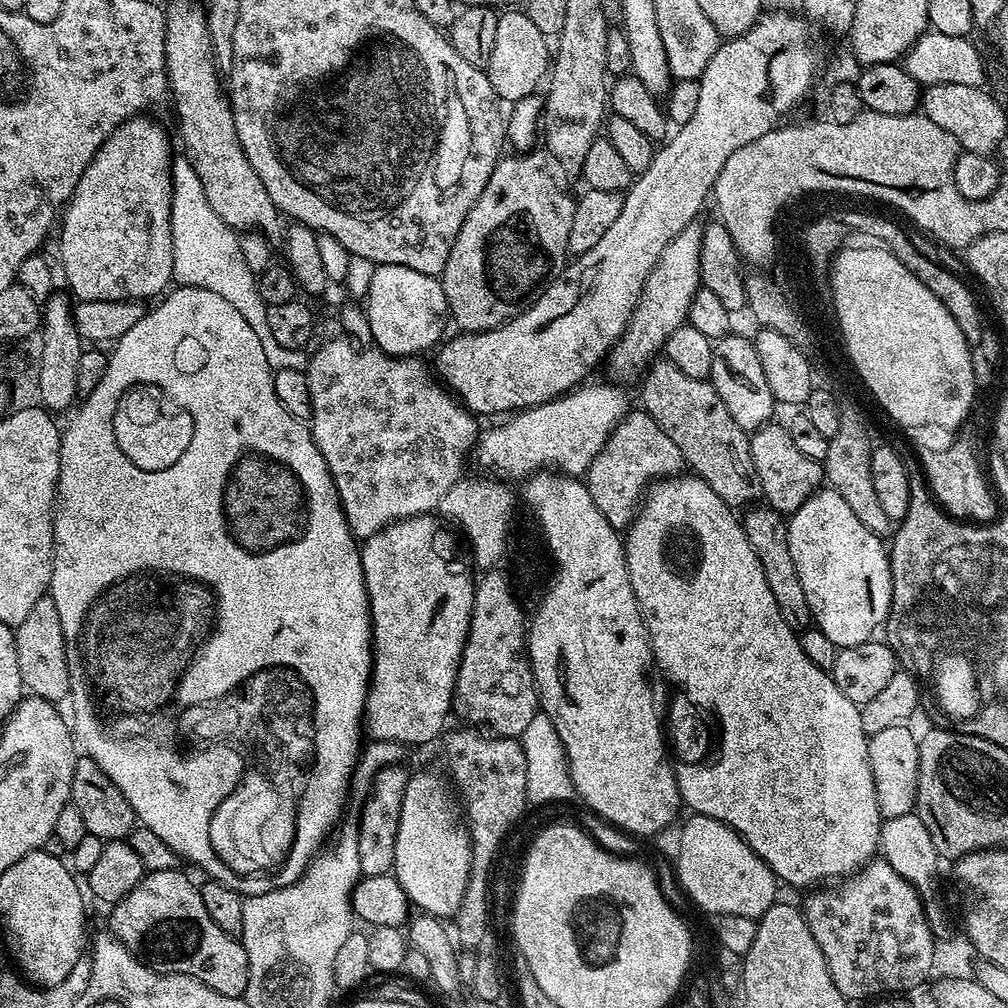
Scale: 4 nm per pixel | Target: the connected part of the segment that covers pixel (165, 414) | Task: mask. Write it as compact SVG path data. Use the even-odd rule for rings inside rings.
M140 393L128 394L128 398L122 400L116 416L116 434L118 434L118 448L124 454L124 460L133 463L137 471L144 473L160 473L171 467L176 467L178 458L186 454L186 446L190 446L190 438L194 434L194 422L192 416L183 410L170 410L159 408L152 416L138 417L132 413L132 401L140 399Z

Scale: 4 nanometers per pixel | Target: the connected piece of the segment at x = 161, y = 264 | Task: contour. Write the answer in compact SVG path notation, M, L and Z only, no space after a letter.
M152 118L128 120L117 126L114 134L110 134L110 138L102 142L90 166L86 166L82 178L78 178L78 186L74 190L72 199L63 209L62 219L58 224L61 268L59 271L62 273L63 283L64 280L68 283L67 291L77 301L148 302L151 296L159 297L173 283L174 254L170 210L172 209L174 153L168 145L168 136L164 133L163 126L148 119Z

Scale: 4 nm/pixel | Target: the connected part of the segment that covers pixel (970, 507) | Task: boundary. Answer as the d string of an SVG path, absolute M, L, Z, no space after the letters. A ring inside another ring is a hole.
M968 422L959 429L956 439L944 450L926 450L920 460L921 471L925 477L925 483L936 500L937 505L953 519L965 520L976 524L985 524L995 521L997 497L991 488L989 479L985 474L981 459L978 460L969 437L974 428ZM996 499L996 500L995 500Z

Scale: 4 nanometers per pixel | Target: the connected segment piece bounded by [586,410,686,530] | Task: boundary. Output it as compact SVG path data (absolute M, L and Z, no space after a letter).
M647 410L639 411L629 411L620 421L586 473L586 483L590 498L594 498L594 506L598 506L598 510L602 510L602 518L606 518L606 522L618 530L627 529L635 520L642 497L655 481L679 476L686 468L682 450L674 446L666 430L654 422Z

